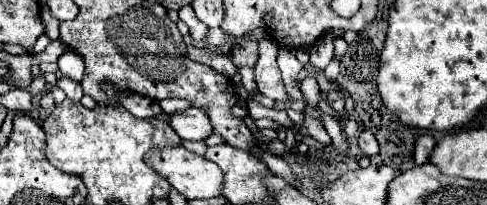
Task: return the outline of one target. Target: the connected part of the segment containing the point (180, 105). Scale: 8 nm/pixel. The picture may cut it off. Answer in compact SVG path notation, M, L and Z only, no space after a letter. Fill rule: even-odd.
M164 99L160 101L160 107L164 113L178 113L190 107L190 103L186 99Z

